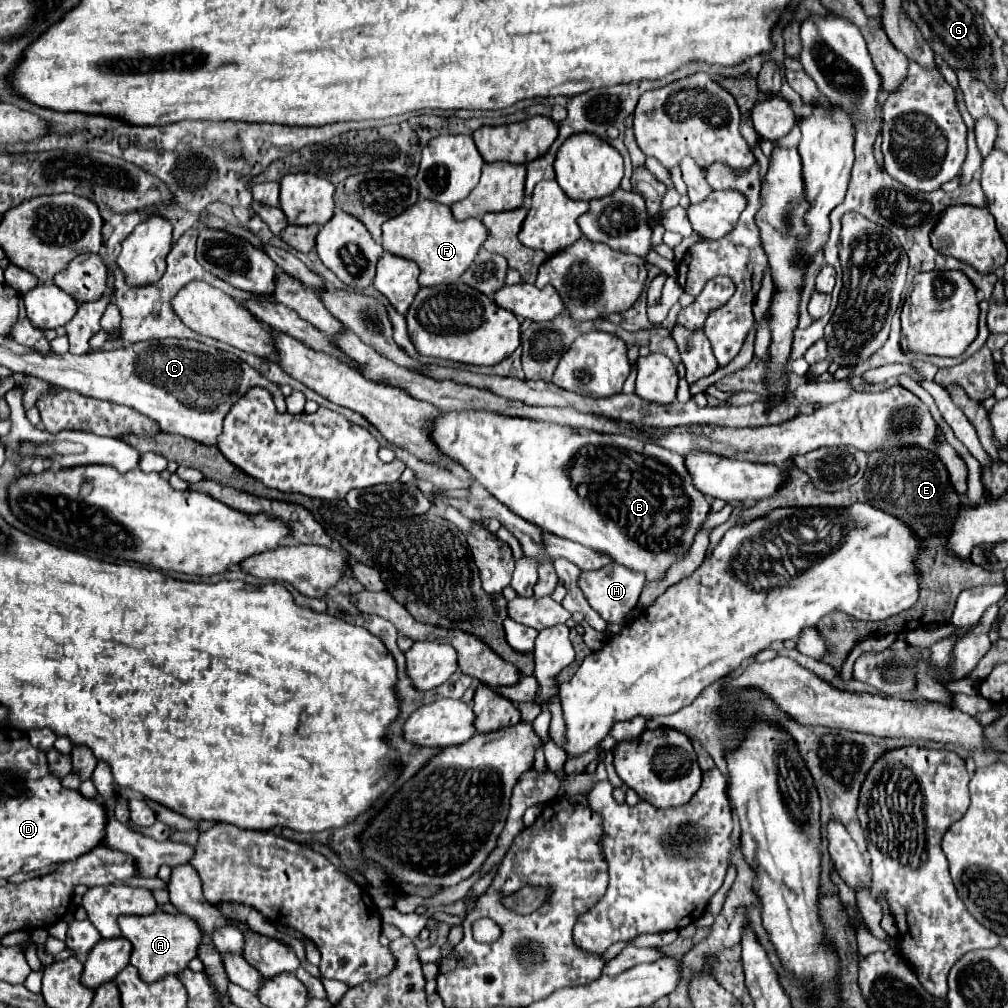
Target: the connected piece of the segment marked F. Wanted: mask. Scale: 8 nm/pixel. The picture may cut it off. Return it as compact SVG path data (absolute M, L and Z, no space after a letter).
M418 201L398 217L382 225L382 247L388 253L410 259L420 267L420 285L450 285L472 265L482 241L486 239L486 227L480 219L456 221L450 207L436 201Z

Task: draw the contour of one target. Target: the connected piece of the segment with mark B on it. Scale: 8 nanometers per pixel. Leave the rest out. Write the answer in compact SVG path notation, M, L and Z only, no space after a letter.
M486 411L446 413L434 421L432 437L444 455L456 459L462 467L466 467L478 483L482 483L498 501L508 505L510 511L514 511L518 517L562 539L604 553L618 565L644 573L646 583L664 579L666 571L690 551L696 533L710 513L710 501L704 493L696 491L684 457L666 449L666 459L652 459L650 451L658 455L664 453L664 449L648 443L646 439L538 423Z

